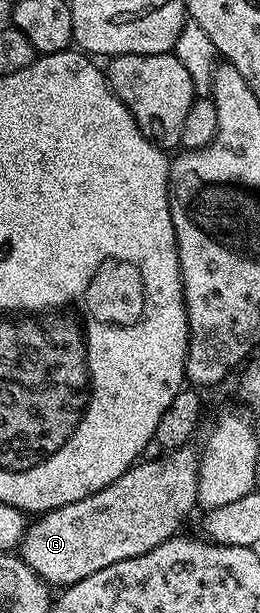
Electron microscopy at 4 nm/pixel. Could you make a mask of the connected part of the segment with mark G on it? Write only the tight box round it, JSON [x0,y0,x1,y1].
[17,446,200,586]

